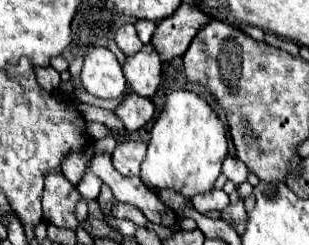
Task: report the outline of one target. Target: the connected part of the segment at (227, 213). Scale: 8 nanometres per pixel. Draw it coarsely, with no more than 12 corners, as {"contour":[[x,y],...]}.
{"contour":[[230,204],[221,219],[228,224],[246,220],[244,204]]}

